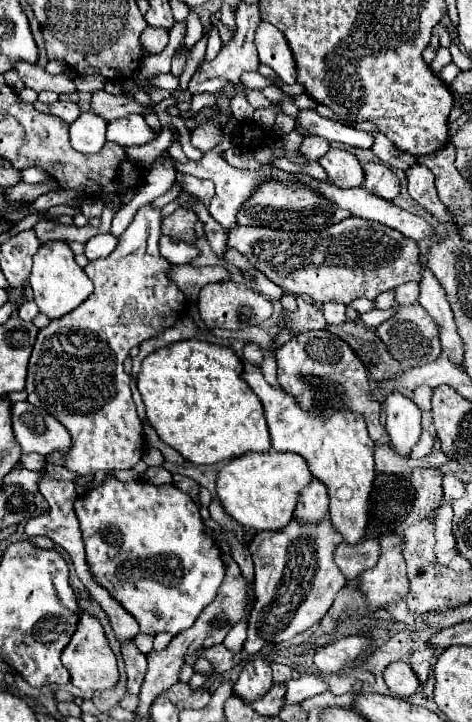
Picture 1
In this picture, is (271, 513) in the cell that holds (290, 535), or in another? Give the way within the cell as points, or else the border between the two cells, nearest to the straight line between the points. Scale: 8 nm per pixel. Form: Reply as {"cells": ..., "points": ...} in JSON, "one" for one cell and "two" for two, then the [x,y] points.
{"cells":"two","points":[[253,532],[280,530],[281,528],[288,526],[289,522],[294,517]]}

